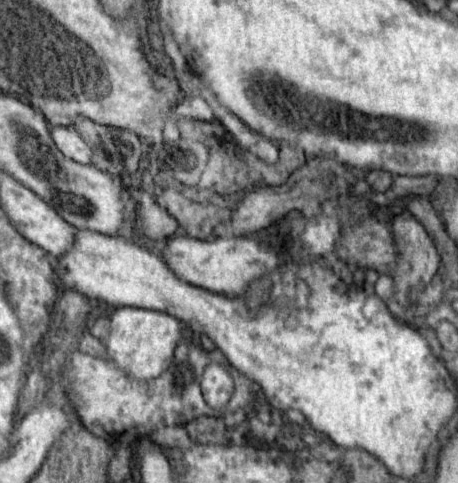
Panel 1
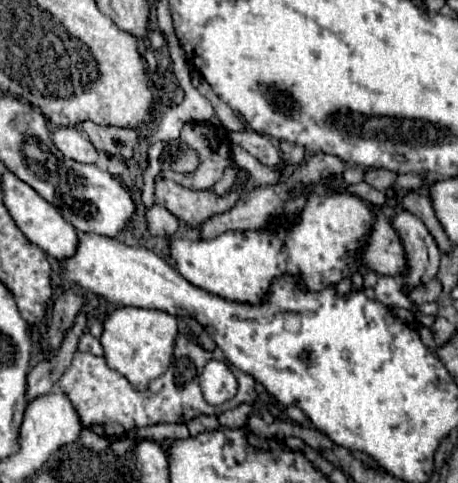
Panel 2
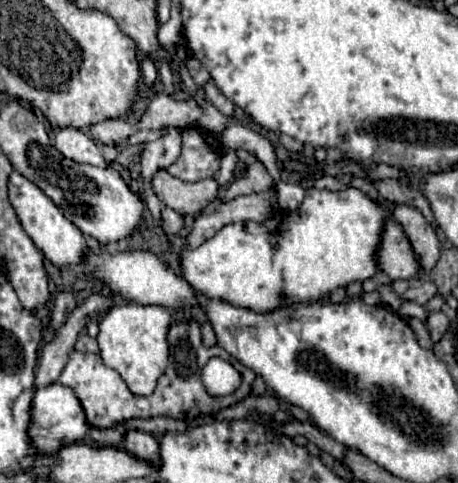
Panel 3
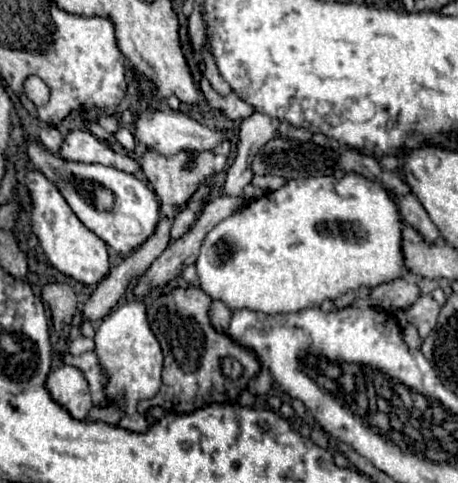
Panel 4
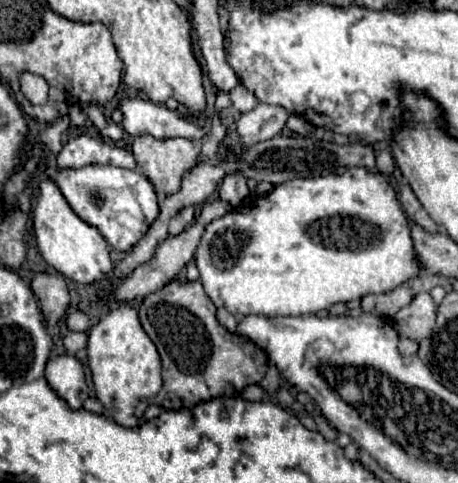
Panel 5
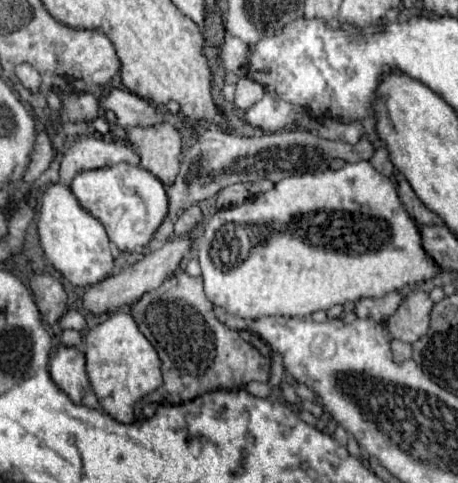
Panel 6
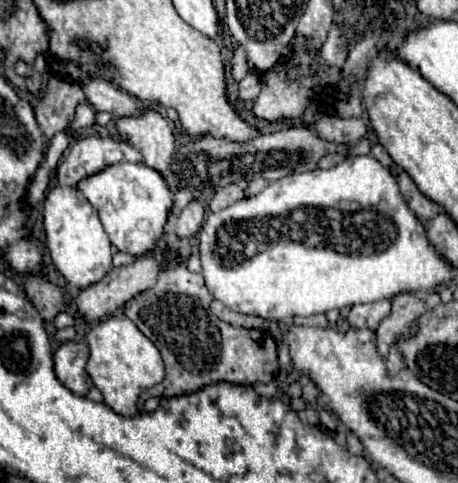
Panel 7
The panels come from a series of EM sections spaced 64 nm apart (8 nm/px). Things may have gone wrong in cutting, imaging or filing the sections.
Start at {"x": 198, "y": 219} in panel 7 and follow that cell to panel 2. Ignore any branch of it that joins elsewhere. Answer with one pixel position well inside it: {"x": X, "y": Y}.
{"x": 161, "y": 222}

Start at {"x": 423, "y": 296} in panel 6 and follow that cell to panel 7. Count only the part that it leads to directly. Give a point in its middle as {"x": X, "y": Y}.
{"x": 405, "y": 309}

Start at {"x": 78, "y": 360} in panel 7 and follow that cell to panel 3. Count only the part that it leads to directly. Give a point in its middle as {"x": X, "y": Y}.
{"x": 58, "y": 415}

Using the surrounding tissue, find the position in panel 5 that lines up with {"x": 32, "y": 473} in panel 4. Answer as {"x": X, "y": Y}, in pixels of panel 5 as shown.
{"x": 27, "y": 472}

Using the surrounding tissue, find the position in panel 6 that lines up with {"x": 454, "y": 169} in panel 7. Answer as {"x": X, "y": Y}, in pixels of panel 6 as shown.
{"x": 453, "y": 173}

